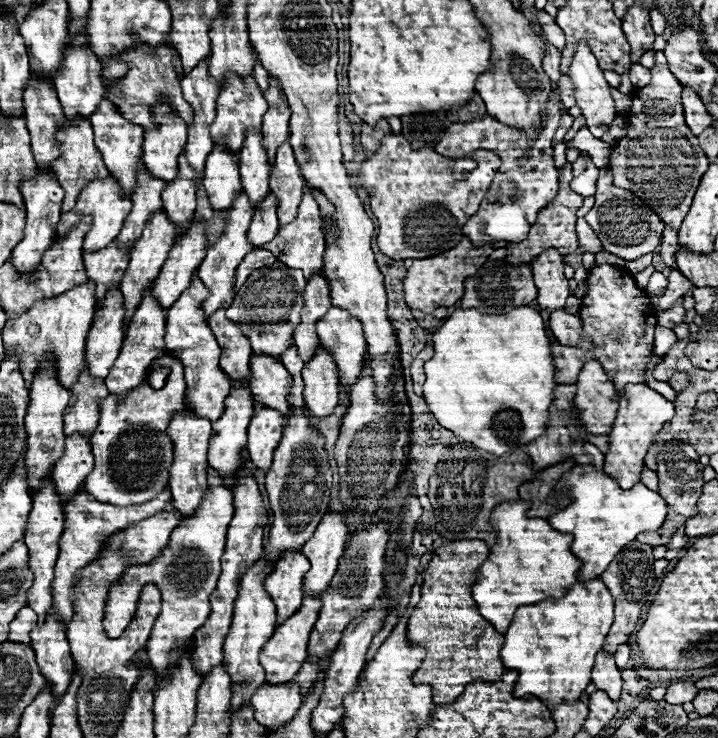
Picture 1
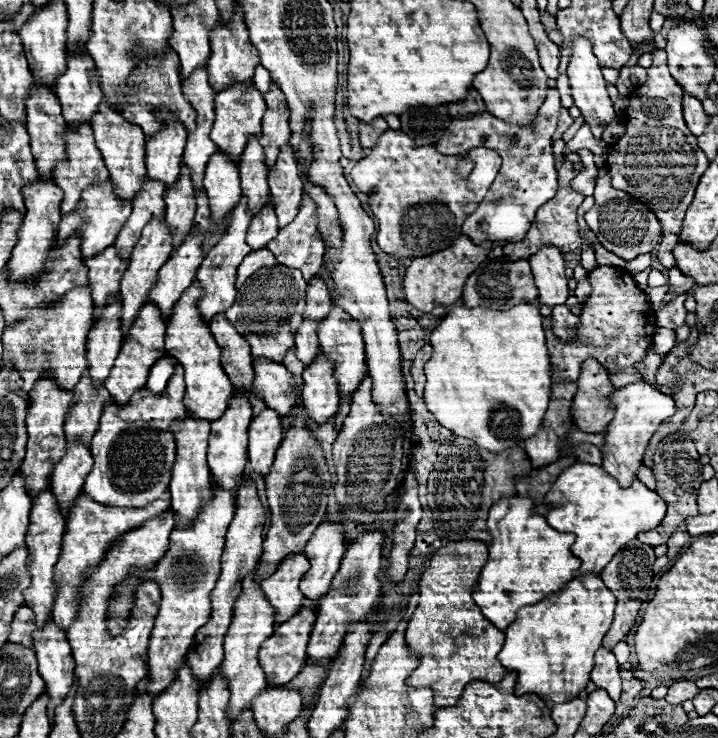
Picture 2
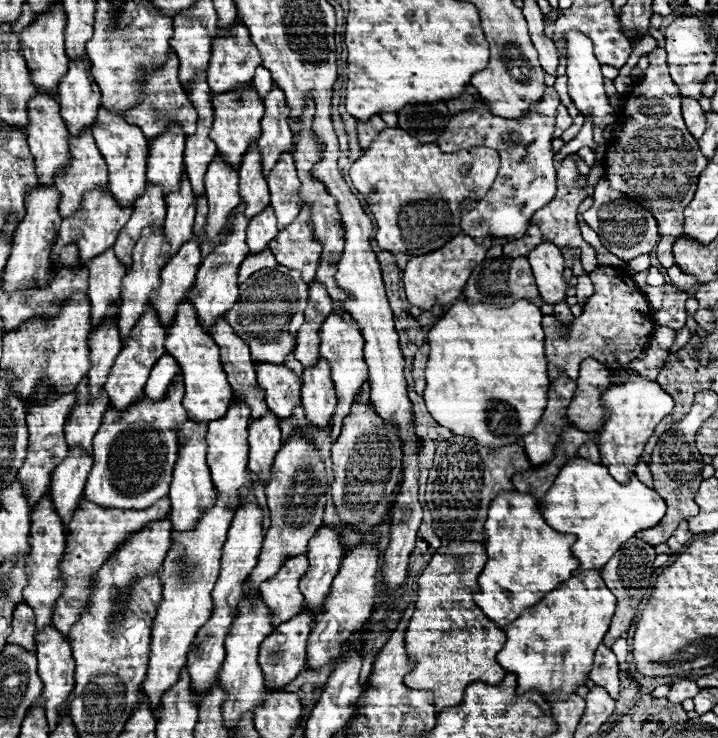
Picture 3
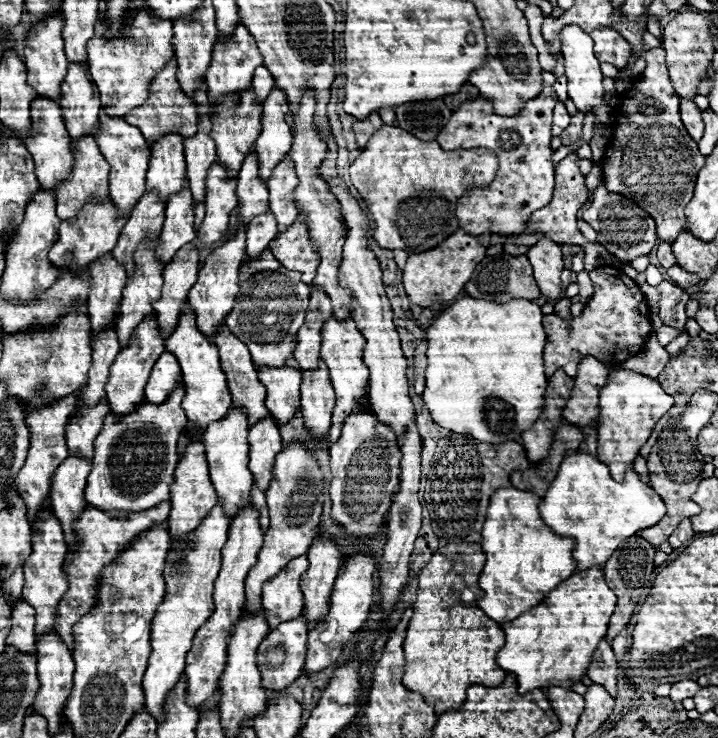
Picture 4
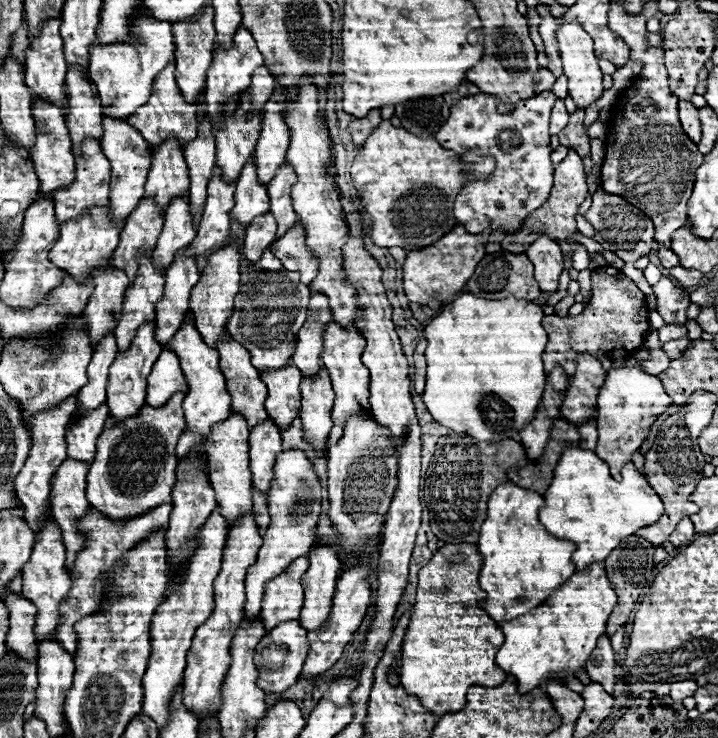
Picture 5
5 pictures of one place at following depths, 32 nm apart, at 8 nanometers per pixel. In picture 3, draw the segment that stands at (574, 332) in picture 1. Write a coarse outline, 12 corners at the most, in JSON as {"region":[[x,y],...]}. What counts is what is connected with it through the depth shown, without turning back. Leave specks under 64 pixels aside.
{"region":[[568,302],[554,304],[554,316],[562,324],[574,320]]}

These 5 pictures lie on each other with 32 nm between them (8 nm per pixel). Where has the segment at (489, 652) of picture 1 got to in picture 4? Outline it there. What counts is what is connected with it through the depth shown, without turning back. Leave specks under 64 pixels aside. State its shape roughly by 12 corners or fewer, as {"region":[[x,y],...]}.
{"region":[[446,544],[418,574],[402,684],[436,714],[500,686],[504,632],[478,544]]}

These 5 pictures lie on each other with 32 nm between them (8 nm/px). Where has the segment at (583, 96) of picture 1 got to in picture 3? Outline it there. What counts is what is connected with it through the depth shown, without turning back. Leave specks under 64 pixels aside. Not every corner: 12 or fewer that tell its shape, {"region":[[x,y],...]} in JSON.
{"region":[[568,30],[568,94],[592,116],[594,141],[616,120],[592,40]]}

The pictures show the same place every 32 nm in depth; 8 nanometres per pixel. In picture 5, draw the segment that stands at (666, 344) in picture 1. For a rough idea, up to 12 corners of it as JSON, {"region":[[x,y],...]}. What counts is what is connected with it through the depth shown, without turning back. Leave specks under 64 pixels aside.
{"region":[[664,324],[658,330],[660,342],[686,338],[686,324]]}

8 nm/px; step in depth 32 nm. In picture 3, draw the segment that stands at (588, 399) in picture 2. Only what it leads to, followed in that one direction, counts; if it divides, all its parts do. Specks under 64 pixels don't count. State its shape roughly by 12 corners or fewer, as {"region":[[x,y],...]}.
{"region":[[594,358],[580,364],[568,420],[598,432],[600,396],[610,370]]}

